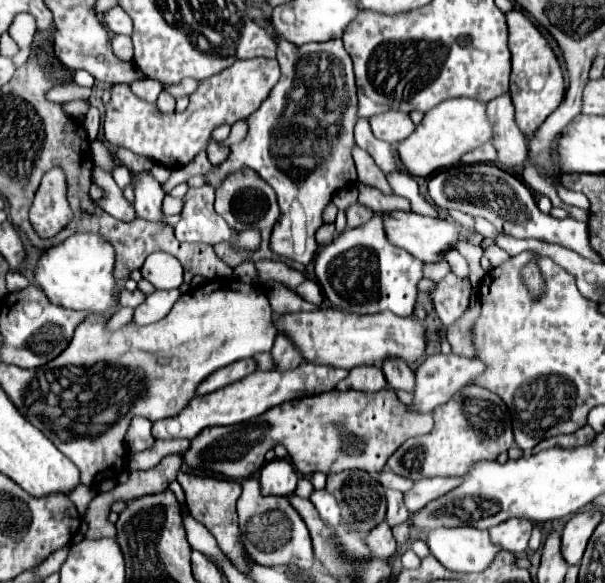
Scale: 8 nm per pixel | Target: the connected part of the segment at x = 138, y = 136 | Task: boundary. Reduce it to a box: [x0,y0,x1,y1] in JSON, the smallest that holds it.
[105,58,279,166]

